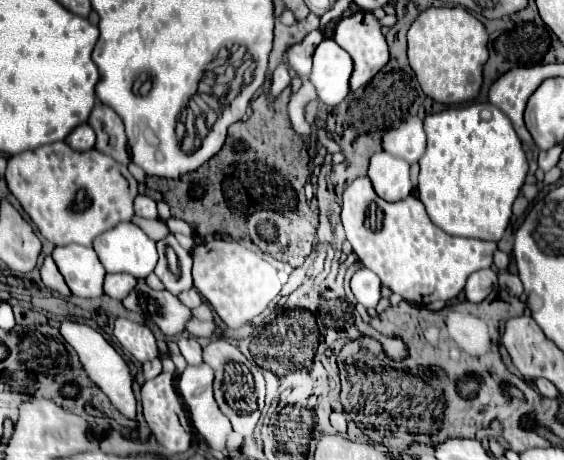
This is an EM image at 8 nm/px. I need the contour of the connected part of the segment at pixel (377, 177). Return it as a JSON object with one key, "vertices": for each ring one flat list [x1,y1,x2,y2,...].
{"vertices":[[378,152,370,158,368,176,376,194,384,200,396,202,412,194,410,164,388,152]]}

